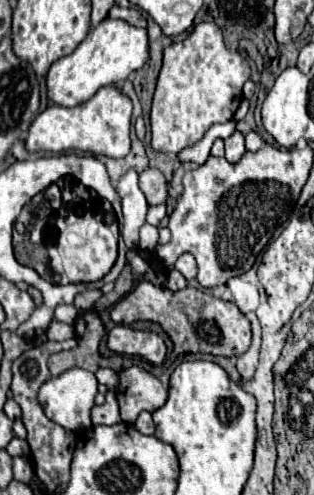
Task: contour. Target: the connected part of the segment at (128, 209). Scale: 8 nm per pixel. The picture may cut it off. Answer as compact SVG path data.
M128 171L118 181L116 191L122 197L122 213L124 213L124 227L122 227L122 239L128 249L138 245L138 231L146 223L146 211L148 203L144 193L138 187L138 173Z

